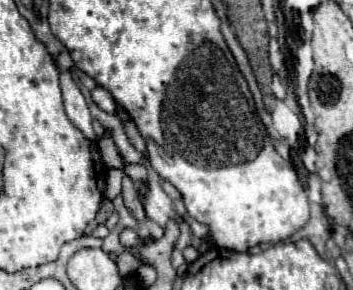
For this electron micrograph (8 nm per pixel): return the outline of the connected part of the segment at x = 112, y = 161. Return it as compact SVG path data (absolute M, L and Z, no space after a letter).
M105 131L105 135L97 141L97 147L99 147L99 153L101 153L101 159L107 167L117 167L117 169L123 169L123 163L121 163L121 157L117 153L117 147L113 143L113 137L111 137L111 131Z

